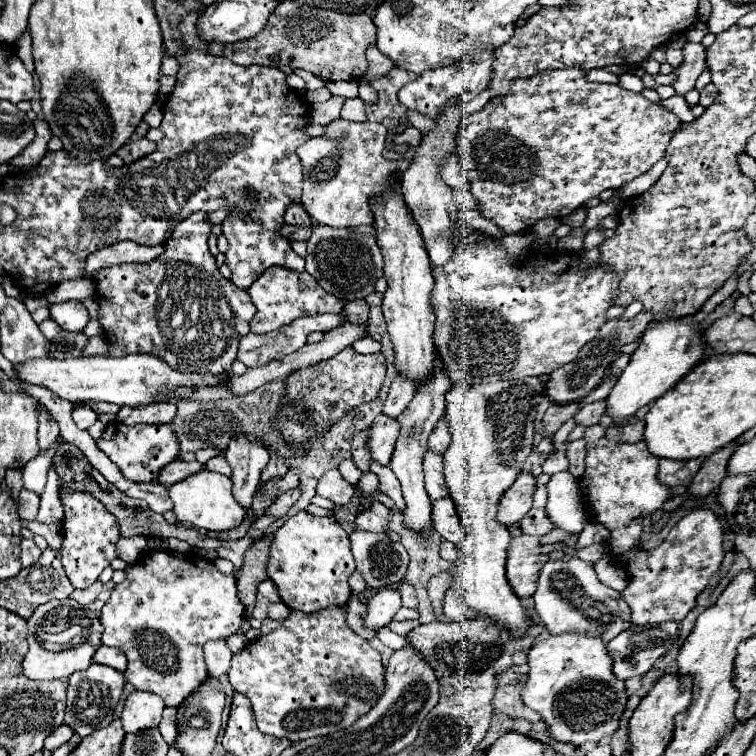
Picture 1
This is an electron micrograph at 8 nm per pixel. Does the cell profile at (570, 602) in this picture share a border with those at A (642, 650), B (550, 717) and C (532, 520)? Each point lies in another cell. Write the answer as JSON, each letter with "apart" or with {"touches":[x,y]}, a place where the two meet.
{"A":{"touches":[619,634]},"B":{"touches":[581,633]},"C":"apart"}

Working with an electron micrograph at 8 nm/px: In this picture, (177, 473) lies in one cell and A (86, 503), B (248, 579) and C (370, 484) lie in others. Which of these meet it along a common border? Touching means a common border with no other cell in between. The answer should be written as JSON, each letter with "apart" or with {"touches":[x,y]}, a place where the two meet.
{"A":"apart","B":"apart","C":"apart"}

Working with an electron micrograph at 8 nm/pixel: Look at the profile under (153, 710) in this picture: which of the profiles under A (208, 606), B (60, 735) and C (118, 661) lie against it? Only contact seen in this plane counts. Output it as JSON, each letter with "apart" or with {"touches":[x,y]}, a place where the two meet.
{"A":{"touches":[154,694]},"B":"apart","C":"apart"}

